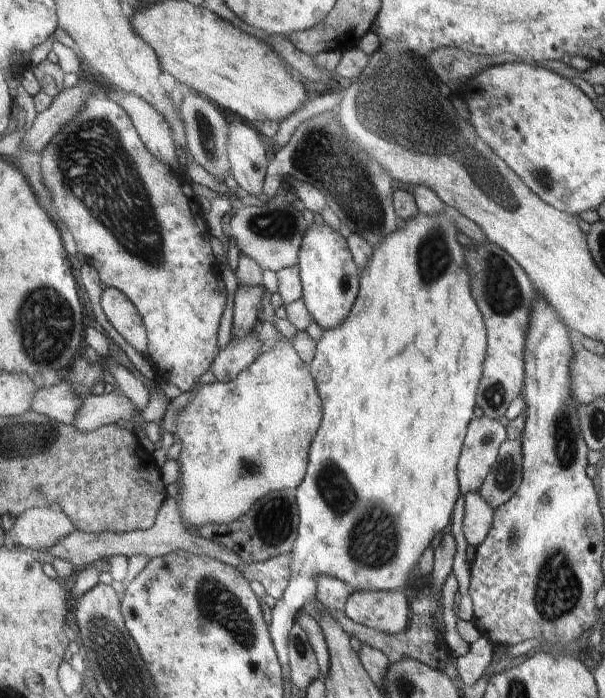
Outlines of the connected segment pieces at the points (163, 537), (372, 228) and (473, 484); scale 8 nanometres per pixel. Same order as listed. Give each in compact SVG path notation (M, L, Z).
M168 496L167 500L165 500L164 505L160 508L160 513L157 515L156 524L151 526L151 528L126 533L102 532L99 534L75 529L71 534L62 536L62 539L54 547L41 549L41 551L47 551L54 557L68 560L75 568L91 566L92 562L120 554L127 555L128 557L139 554L139 556L149 556L152 559L177 551L211 557L212 559L217 559L225 564L234 566L236 569L239 569L244 564L244 560L240 555L234 553L230 548L224 547L222 544L204 536L189 534L180 515L178 498L171 496Z
M337 108L303 121L295 129L287 145L275 152L272 157L268 164L263 192L270 198L273 193L282 192L288 179L311 183L325 193L329 206L351 232L368 240L373 248L379 245L388 234L394 233L399 228L397 220L400 215L397 214L394 205L396 190L393 190L393 182L391 182L394 178L377 161L374 161L357 141L354 141L349 131L343 126Z
M485 415L473 418L464 440L460 456L460 491L465 498L470 492L477 493L495 458L498 446L506 439L504 427Z

